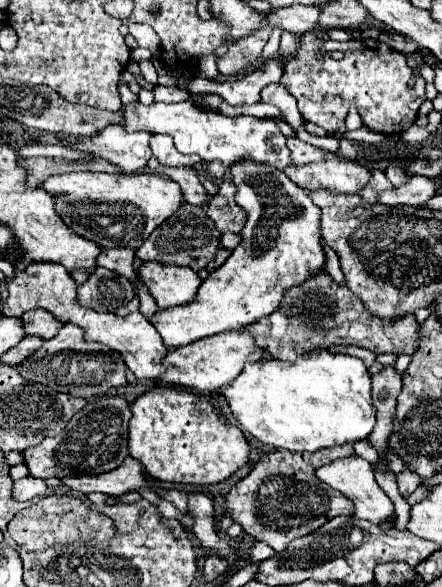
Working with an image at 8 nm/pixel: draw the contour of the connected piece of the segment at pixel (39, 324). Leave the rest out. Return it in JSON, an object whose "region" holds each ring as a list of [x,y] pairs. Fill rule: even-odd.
{"region":[[[32,309],[32,311],[26,311],[20,321],[24,323],[24,331],[26,335],[36,335],[44,341],[52,339],[58,329],[62,327],[60,321],[56,321],[48,311],[42,311],[42,309]]]}

